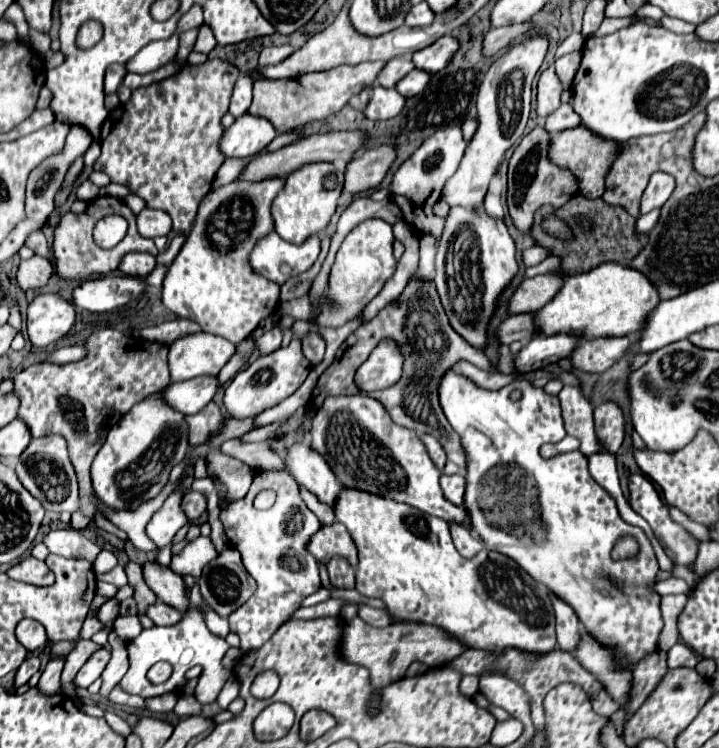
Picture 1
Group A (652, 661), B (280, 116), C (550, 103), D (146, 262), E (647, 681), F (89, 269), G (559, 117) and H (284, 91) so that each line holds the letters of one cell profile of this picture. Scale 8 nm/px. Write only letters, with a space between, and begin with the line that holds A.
A E
B H
C
D
F
G

